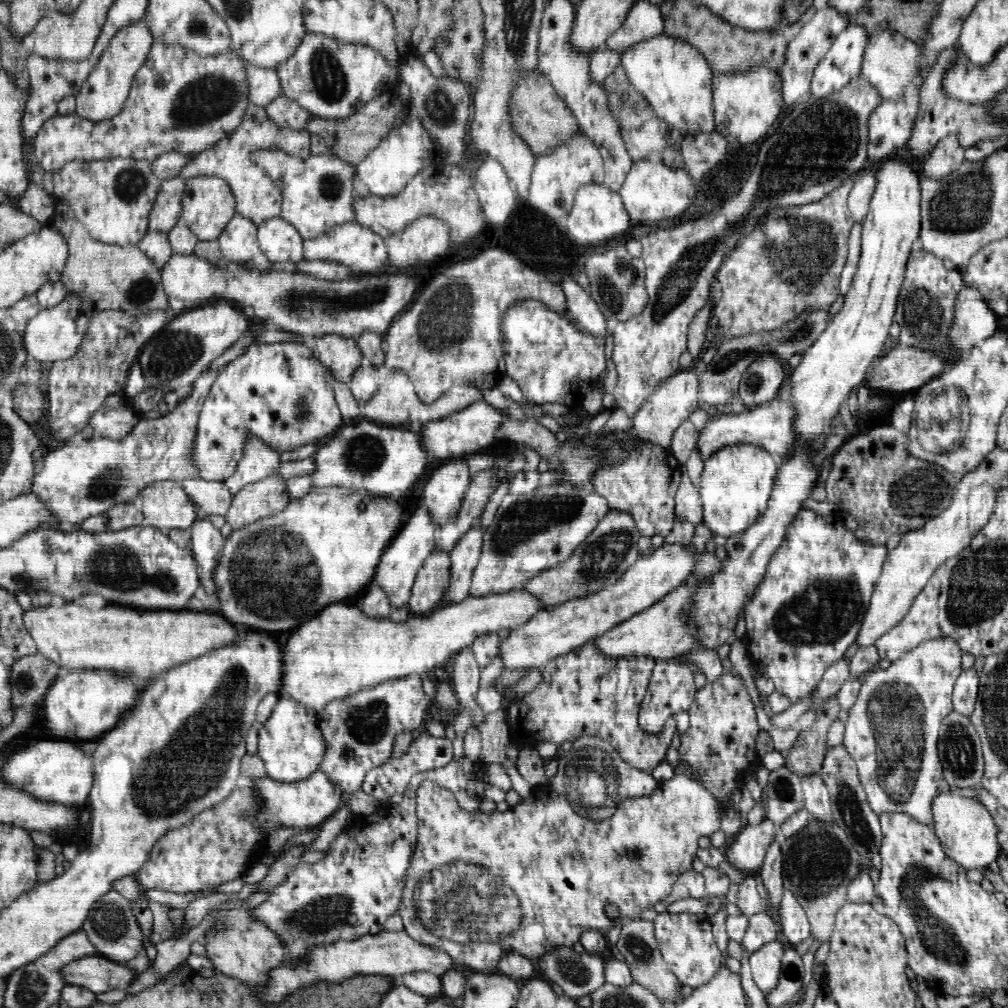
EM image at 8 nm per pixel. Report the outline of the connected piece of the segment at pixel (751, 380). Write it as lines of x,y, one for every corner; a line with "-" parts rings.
771,354
760,356
746,368
744,376
740,378
737,397
746,408
770,402
776,398
788,375
786,363

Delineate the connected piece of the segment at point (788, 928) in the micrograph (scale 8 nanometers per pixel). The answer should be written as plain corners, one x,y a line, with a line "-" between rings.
786,890
782,893
777,912
779,912
780,931
788,942
795,945
806,938
811,938
807,914
790,891

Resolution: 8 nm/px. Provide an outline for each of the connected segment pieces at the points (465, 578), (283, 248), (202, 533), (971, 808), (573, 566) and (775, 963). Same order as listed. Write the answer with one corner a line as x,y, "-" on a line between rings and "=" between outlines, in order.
474,523
454,545
450,556
450,586
444,592
443,604
462,602
469,596
473,570
482,552
484,524
=
281,217
266,220
257,227
260,251
272,264
296,264
303,258
303,239
296,228
=
207,517
199,521
194,521
191,526
191,544
193,557
200,566
200,580
206,594
214,596
214,602
218,600
216,597
216,585
212,579
212,572
218,563
225,546
224,538
220,533
220,529
214,527
=
941,793
934,798
932,815
934,815
934,822
932,822
934,835
938,837
938,842
946,851
946,855
962,868
983,870
992,862
996,862
1003,838
997,832
990,811
986,810
984,805
978,804
975,798
964,798
954,793
=
612,509
598,522
592,534
579,544
576,557
568,558
558,566
538,573
525,582
522,589
540,601
540,610
551,609
561,602
584,598
587,594
604,590
608,584
614,584
640,558
639,538
640,533
632,515
=
772,941
753,952
749,957
754,982
763,992
772,990
779,981
784,944

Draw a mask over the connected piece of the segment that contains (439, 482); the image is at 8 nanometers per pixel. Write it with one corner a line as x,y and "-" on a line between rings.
466,459
452,460
438,470
430,470
422,499
434,524
446,524
458,514
469,483

